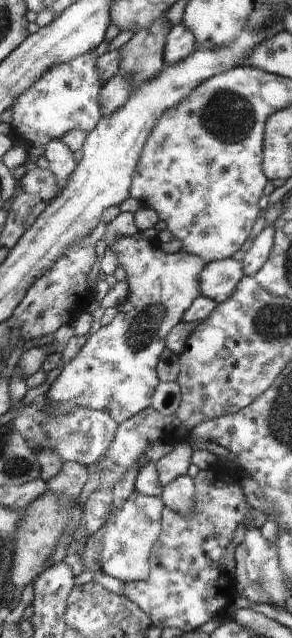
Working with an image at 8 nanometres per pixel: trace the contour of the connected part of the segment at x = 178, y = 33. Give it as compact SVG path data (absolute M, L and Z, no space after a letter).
M181 23L173 26L167 34L163 50L165 66L175 67L197 48L195 36Z

